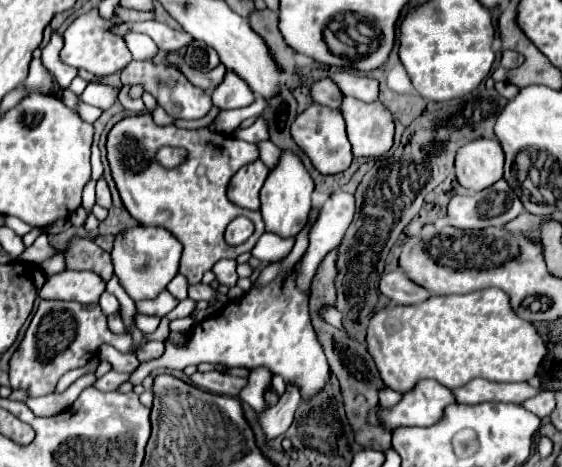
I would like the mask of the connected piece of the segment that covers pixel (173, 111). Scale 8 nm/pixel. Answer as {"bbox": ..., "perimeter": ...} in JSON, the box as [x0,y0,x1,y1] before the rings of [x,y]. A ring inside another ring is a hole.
{"bbox":[121,62,211,120],"perimeter":[[[131,62],[123,72],[121,72],[121,84],[143,84],[147,92],[151,92],[157,100],[157,104],[171,116],[171,118],[183,118],[183,120],[199,120],[205,118],[211,110],[211,96],[209,92],[203,92],[201,88],[195,88],[183,72],[177,68],[165,66],[165,64],[155,64],[155,62]]]}

